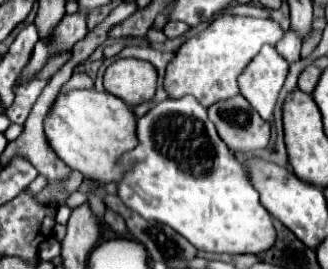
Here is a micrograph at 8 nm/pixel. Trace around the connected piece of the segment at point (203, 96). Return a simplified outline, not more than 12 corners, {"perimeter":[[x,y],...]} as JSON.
{"perimeter":[[221,16],[167,66],[171,98],[201,106],[239,94],[237,76],[261,46],[275,20]]}

